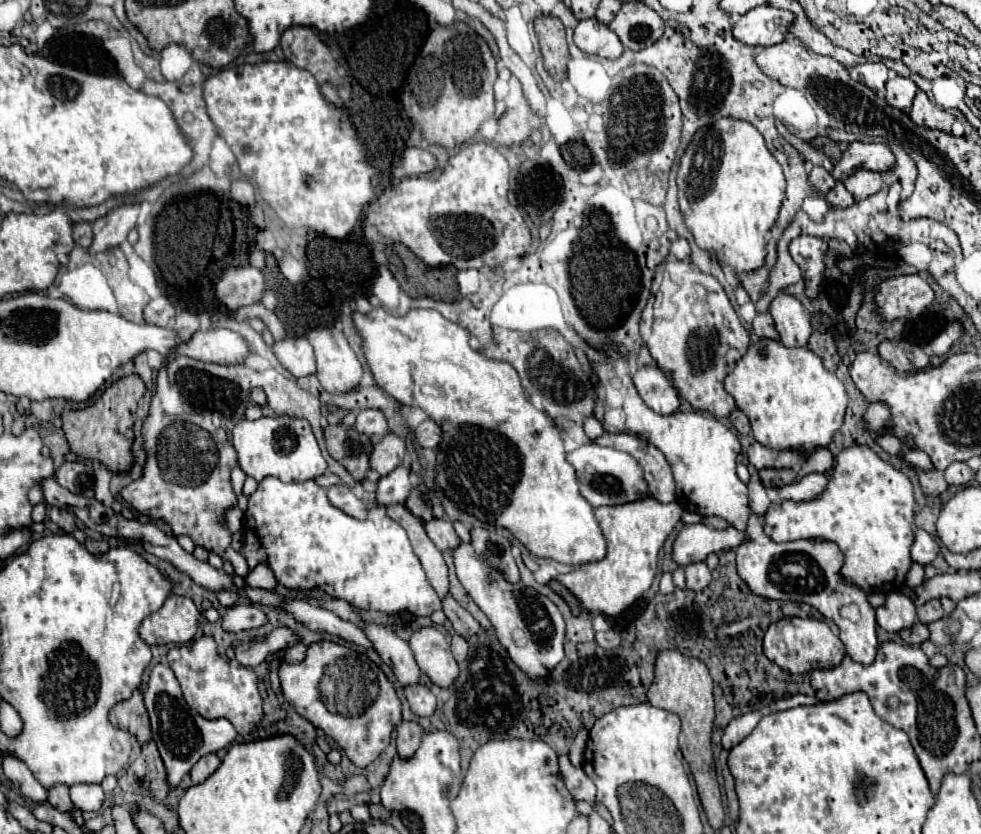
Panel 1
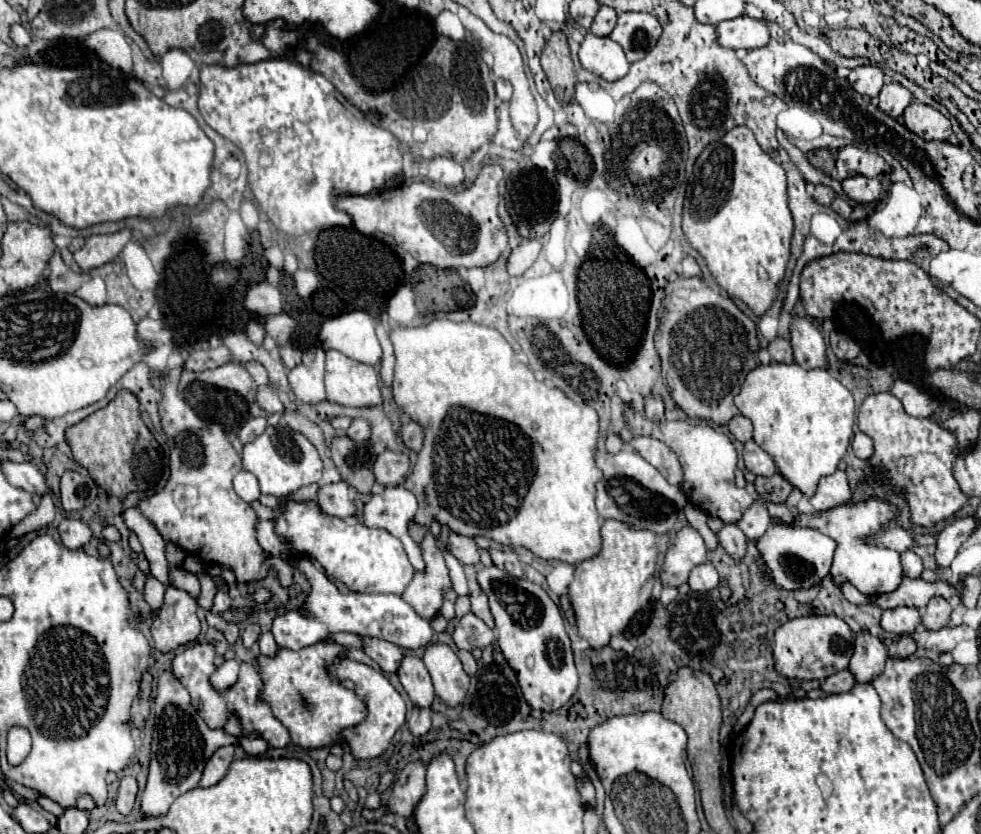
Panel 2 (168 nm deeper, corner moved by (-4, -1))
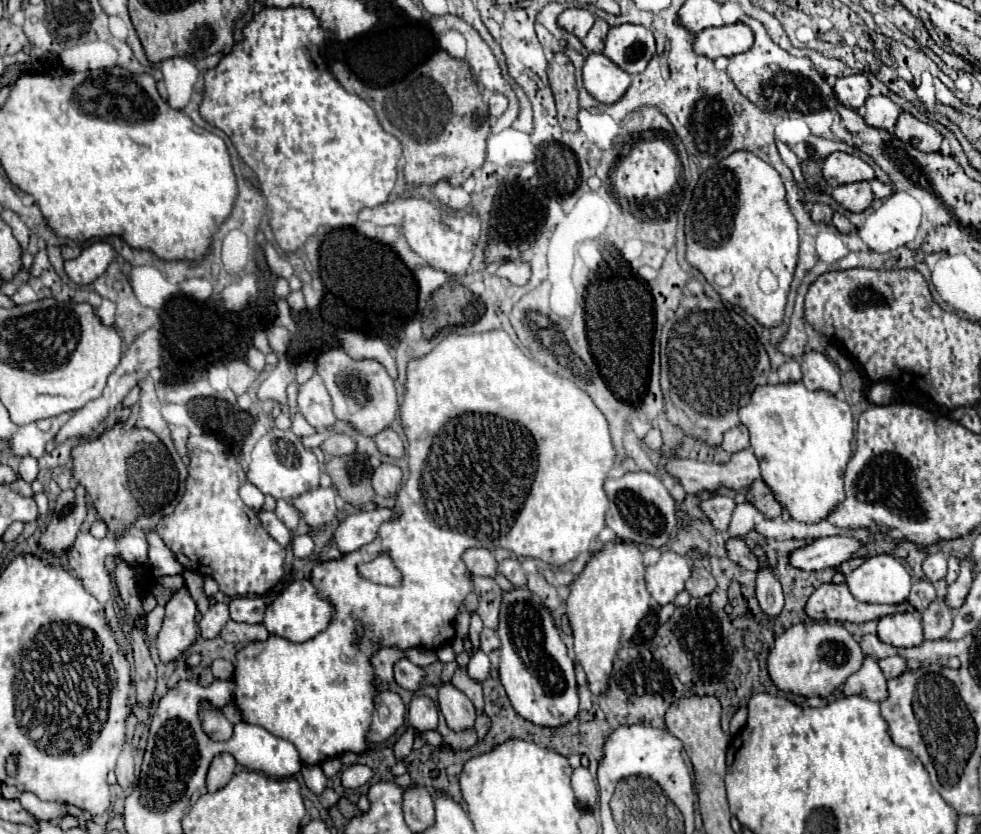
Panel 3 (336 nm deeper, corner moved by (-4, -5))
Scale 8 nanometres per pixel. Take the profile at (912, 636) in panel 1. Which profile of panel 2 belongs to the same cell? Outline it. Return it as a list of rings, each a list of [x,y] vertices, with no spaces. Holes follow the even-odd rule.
[[[900,636],[888,646],[888,656],[890,658],[908,658],[916,652],[916,642],[910,636]]]

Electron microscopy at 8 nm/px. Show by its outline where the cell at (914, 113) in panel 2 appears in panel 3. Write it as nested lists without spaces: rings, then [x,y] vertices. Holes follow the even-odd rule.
[[[908,112],[900,114],[900,120],[896,122],[894,134],[900,140],[910,142],[912,146],[920,148],[922,152],[938,152],[940,144],[942,144],[942,134],[934,126],[920,122],[918,118],[914,118]]]

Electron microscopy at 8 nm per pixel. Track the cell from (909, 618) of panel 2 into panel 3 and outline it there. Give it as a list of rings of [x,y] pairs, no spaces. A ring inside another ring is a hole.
[[[918,612],[890,614],[878,620],[878,636],[886,644],[906,648],[920,644],[922,638],[922,620]]]

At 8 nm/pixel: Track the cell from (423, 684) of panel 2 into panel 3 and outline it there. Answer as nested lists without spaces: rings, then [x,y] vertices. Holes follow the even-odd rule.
[[[416,694],[408,706],[408,722],[416,730],[434,730],[438,724],[438,706],[430,698]]]

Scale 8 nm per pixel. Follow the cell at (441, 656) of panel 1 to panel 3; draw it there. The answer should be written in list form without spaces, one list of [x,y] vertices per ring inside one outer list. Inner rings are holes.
[[[444,682],[438,690],[438,704],[440,704],[440,712],[446,718],[446,724],[456,730],[468,730],[474,726],[474,718],[476,718],[476,708],[472,704],[472,700],[458,690],[452,682]]]

